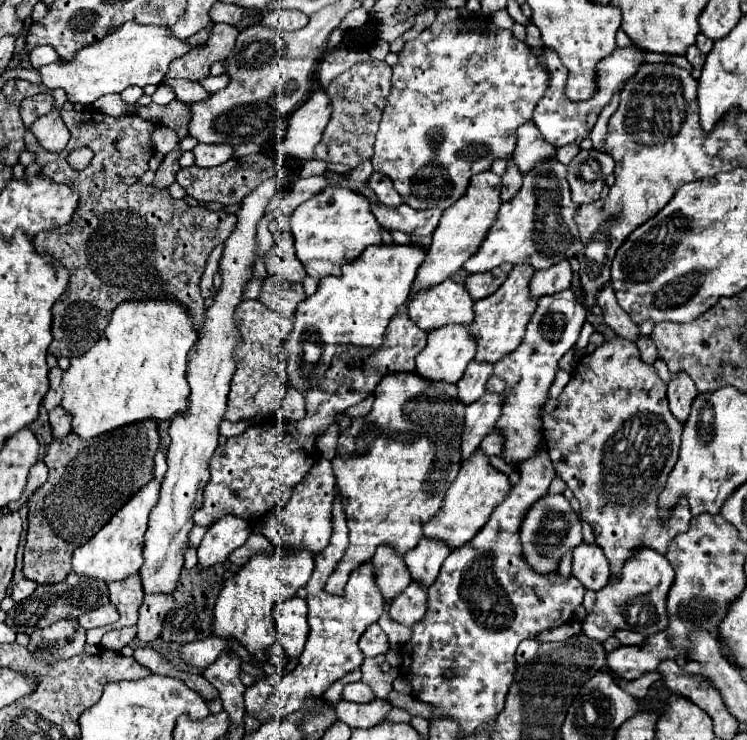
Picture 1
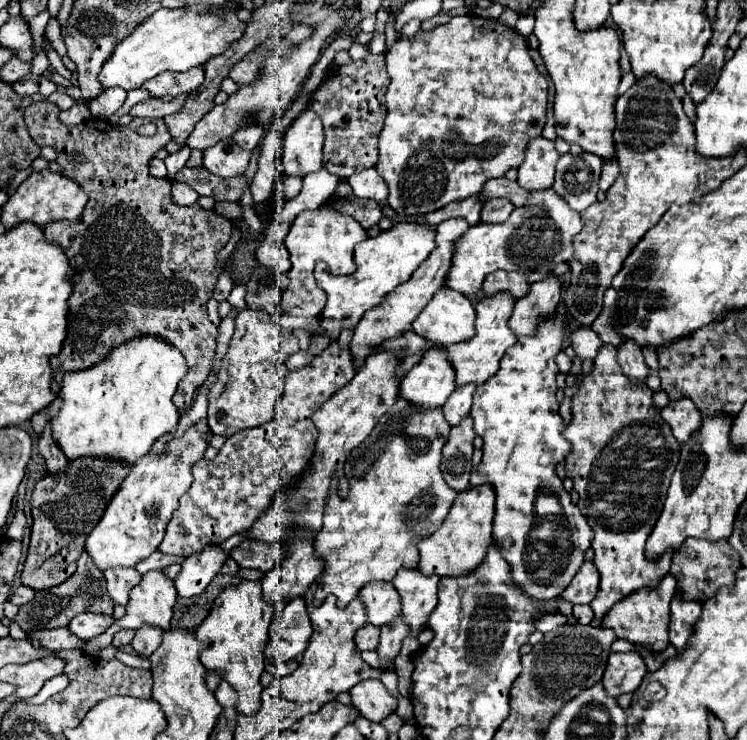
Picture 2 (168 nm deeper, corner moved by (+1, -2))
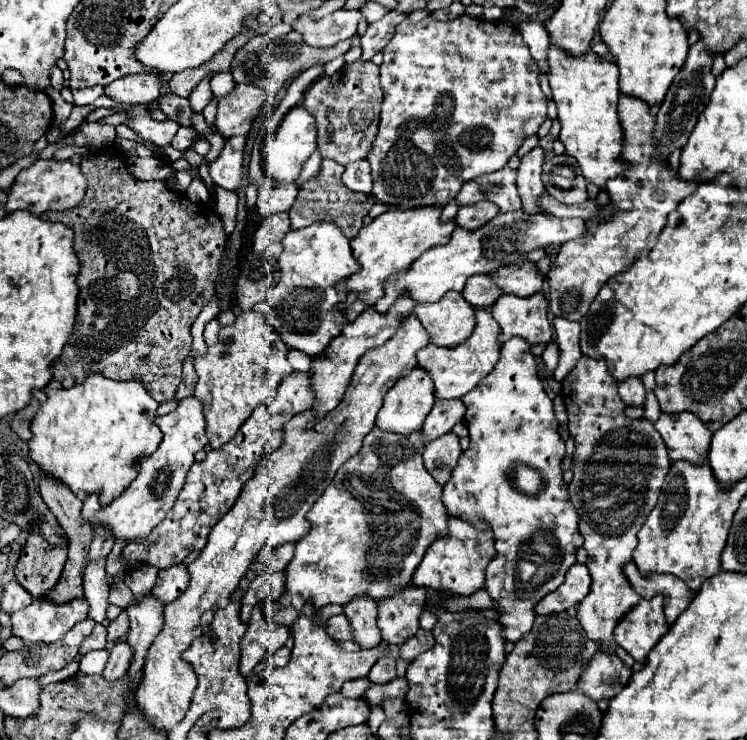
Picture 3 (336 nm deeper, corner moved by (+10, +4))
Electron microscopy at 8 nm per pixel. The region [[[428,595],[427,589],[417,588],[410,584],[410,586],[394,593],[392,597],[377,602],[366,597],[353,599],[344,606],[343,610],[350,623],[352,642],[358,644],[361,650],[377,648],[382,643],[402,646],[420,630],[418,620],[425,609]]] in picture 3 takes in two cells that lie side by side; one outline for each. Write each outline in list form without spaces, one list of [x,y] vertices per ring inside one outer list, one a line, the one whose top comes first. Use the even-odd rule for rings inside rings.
[[[410,586],[377,601],[377,625],[384,645],[402,646],[420,630],[419,619],[429,592]]]
[[[366,597],[353,599],[344,606],[343,611],[350,623],[351,640],[354,644],[358,644],[361,650],[382,645],[383,640],[377,625],[377,602]]]

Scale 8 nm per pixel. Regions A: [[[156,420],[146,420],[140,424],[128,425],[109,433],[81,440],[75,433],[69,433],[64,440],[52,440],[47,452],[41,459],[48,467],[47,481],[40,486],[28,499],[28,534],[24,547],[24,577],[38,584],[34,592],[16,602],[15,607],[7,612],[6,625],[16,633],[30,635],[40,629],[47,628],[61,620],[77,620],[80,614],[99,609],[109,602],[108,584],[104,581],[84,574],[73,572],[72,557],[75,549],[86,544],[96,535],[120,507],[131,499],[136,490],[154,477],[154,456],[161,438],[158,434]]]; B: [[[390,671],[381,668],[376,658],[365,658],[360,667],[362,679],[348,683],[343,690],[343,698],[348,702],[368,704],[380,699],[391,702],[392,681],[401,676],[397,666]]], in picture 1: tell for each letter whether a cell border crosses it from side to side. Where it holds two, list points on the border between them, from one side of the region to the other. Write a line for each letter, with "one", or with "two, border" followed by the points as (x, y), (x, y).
A: two, border (72, 572), (60, 582), (38, 584)
B: two, border (361, 681), (369, 686), (377, 698)

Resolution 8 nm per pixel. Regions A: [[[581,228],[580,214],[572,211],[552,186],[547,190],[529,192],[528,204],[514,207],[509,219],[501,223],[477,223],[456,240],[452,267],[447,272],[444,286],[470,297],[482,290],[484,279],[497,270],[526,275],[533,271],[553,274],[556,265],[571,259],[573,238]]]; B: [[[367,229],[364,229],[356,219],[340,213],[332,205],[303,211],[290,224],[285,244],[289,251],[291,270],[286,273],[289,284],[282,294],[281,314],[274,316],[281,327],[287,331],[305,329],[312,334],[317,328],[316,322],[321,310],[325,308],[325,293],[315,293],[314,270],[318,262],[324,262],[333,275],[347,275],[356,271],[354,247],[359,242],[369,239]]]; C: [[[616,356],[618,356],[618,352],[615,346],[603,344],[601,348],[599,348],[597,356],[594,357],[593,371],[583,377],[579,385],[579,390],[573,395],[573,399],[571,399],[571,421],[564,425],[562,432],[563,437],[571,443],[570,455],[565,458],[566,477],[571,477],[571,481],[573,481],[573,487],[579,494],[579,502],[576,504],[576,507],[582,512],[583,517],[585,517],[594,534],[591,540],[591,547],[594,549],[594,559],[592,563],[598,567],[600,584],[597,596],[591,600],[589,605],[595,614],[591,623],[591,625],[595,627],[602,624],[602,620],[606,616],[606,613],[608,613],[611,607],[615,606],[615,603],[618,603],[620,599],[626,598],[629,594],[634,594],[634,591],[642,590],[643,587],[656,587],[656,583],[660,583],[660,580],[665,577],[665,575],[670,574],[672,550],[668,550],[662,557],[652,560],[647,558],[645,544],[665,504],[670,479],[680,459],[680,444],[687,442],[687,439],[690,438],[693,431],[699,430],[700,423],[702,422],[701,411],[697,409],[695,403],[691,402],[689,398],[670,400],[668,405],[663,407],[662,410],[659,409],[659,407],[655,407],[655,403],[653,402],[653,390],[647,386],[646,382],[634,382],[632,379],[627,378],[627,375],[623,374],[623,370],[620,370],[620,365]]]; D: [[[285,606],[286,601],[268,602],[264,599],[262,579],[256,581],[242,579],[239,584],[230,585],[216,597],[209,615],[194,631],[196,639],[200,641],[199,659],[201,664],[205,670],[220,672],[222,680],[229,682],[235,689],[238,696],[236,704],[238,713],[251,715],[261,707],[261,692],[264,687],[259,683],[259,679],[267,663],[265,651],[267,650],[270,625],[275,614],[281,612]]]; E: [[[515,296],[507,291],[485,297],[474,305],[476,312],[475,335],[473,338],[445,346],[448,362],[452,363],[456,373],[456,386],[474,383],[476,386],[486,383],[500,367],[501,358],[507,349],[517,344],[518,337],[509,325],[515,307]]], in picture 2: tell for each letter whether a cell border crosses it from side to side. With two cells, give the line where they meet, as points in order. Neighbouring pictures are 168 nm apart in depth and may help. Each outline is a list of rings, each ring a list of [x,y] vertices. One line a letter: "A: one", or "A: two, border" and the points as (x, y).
A: one
B: one
C: two, border (661, 410), (660, 416), (670, 427), (671, 434), (680, 443)
D: one
E: one

